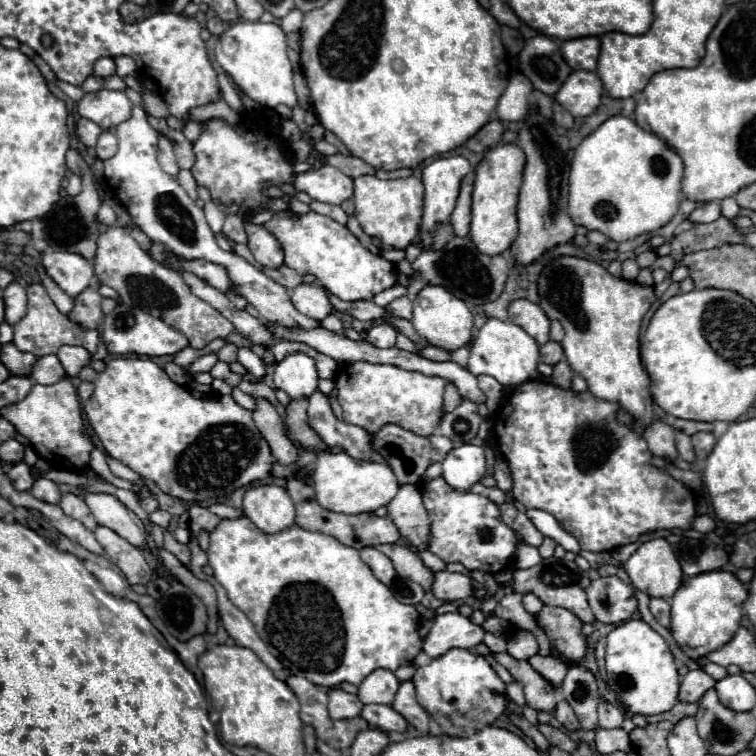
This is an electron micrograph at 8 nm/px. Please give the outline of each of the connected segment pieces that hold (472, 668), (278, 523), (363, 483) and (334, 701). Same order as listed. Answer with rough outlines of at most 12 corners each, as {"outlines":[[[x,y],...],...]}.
{"outlines":[[[472,650],[416,668],[420,706],[466,738],[508,708],[506,684]],[[274,484],[244,494],[244,516],[264,534],[294,524],[288,492]],[[316,454],[318,504],[374,512],[400,488],[388,464]],[[340,688],[328,692],[332,720],[358,718],[364,704]]]}

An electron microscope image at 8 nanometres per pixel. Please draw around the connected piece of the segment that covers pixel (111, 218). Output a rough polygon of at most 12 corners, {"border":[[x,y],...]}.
{"border":[[108,204],[98,210],[98,220],[106,226],[116,224],[116,214]]}

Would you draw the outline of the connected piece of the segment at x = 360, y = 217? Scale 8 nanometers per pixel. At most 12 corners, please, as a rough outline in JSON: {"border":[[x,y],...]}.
{"border":[[360,176],[354,216],[368,236],[406,248],[420,232],[424,184]]}

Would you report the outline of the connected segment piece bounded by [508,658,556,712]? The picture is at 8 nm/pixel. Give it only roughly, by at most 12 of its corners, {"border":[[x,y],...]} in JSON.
{"border":[[510,660],[510,674],[524,686],[534,710],[556,708],[554,686],[526,660]]}

